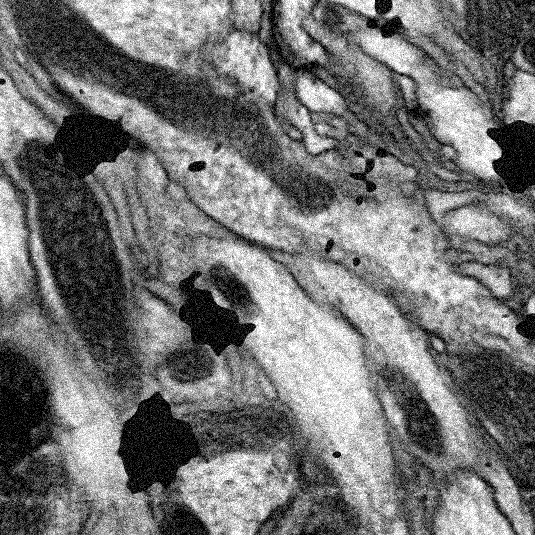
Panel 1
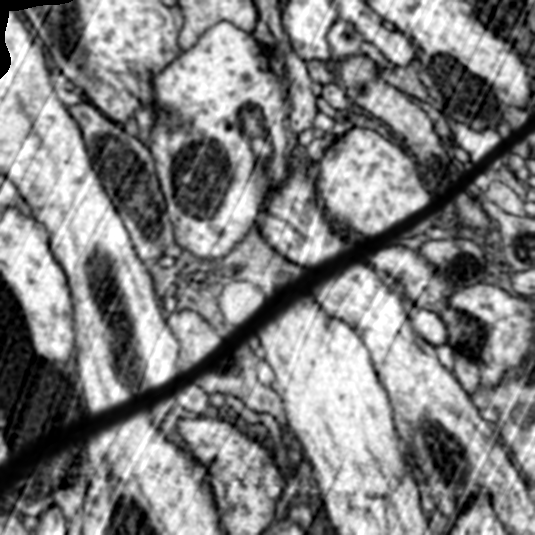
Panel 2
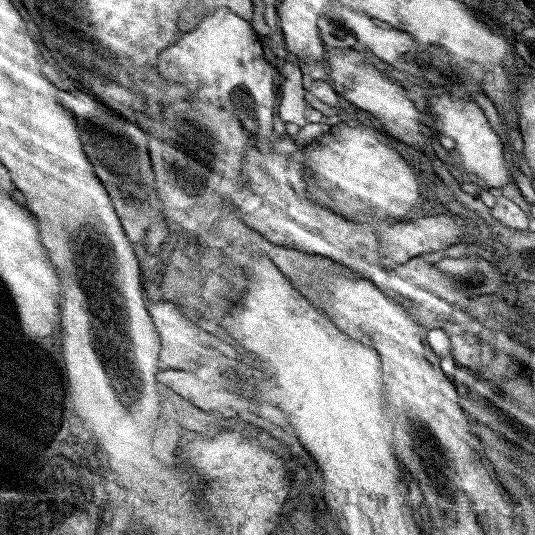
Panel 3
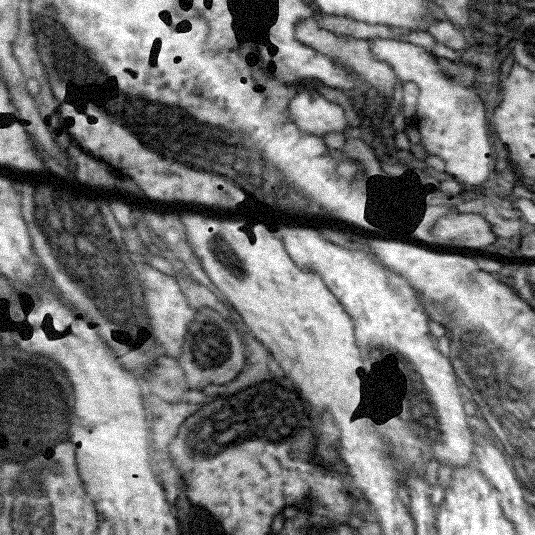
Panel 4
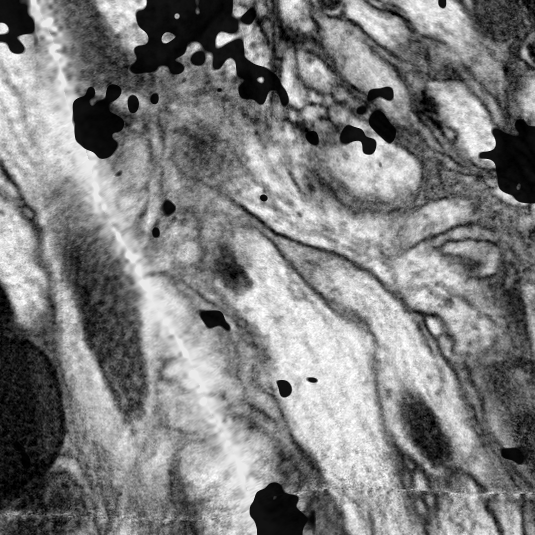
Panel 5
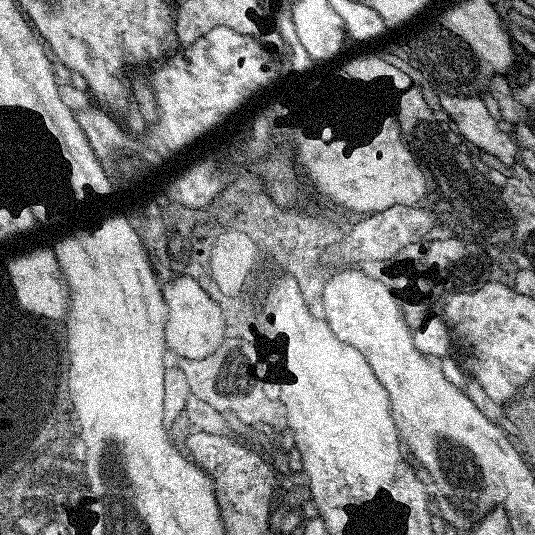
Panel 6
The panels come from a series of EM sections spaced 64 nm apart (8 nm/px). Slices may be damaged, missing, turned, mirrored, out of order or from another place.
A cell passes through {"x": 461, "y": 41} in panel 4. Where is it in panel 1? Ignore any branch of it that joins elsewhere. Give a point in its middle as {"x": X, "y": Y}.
{"x": 451, "y": 42}

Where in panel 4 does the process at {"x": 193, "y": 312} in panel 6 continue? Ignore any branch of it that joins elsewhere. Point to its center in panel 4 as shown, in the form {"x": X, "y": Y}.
{"x": 170, "y": 312}

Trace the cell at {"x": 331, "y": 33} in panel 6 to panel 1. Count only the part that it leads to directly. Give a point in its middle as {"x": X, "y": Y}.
{"x": 287, "y": 14}

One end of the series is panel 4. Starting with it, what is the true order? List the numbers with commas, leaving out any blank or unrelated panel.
4, 1, 5, 3, 2, 6

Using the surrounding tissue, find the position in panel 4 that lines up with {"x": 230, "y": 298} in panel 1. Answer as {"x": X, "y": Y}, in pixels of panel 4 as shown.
{"x": 232, "y": 274}

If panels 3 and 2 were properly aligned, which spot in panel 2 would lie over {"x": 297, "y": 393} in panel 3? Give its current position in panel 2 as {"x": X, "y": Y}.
{"x": 279, "y": 370}

